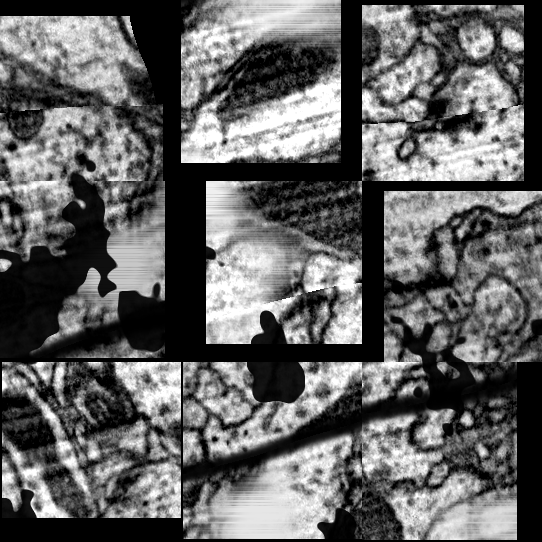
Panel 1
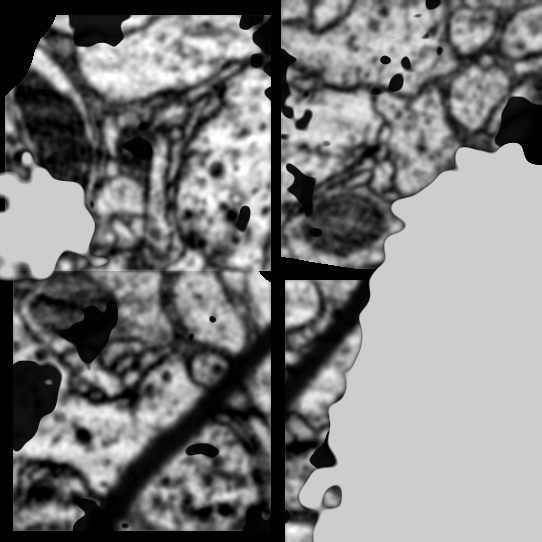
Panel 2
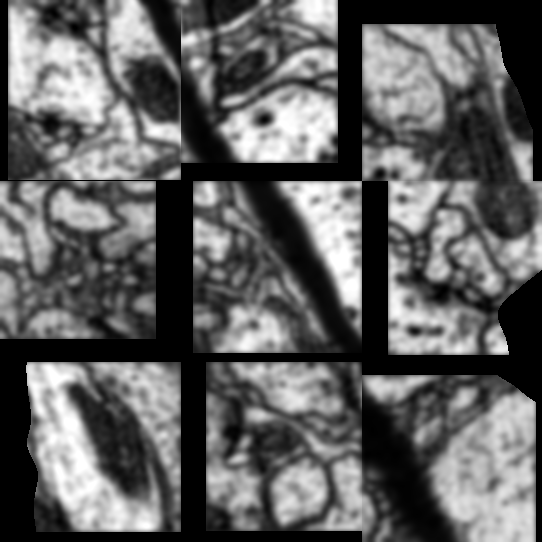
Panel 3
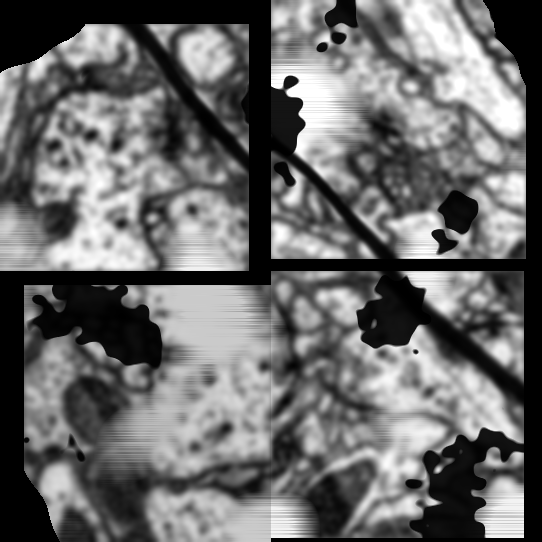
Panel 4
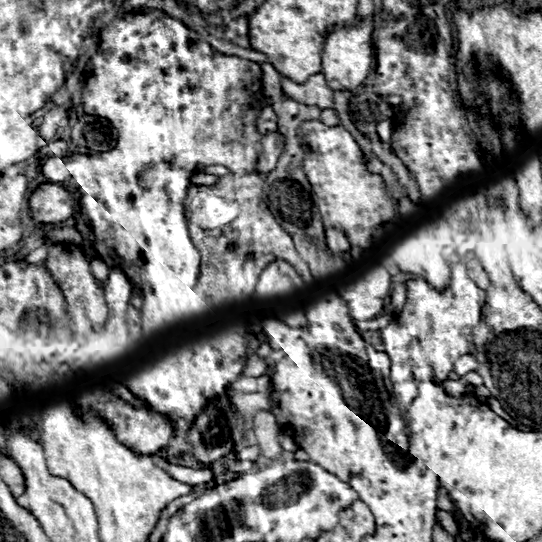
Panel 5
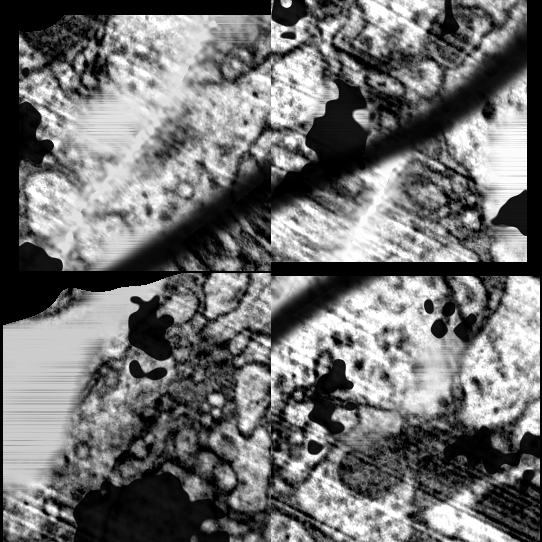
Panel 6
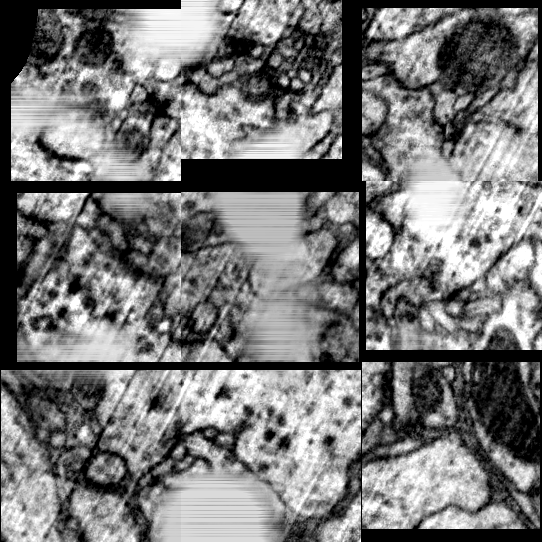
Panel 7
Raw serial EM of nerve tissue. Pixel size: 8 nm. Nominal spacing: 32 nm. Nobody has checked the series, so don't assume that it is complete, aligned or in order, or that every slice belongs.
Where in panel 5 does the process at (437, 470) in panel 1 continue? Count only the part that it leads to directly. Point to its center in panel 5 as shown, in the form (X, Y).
(476, 272)

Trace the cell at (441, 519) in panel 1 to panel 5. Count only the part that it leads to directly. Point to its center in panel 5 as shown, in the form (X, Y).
(534, 274)

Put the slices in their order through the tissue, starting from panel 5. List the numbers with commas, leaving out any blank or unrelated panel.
5, 1, 3, 6, 4, 7, 2

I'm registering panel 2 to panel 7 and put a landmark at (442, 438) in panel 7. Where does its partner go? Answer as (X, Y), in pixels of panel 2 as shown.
(120, 106)

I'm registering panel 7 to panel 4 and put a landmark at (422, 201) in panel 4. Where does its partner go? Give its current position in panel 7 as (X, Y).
(322, 69)

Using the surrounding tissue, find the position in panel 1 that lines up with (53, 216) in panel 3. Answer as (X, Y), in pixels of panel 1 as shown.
(440, 443)

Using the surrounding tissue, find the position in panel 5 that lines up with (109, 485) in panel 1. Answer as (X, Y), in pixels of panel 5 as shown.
(287, 445)

